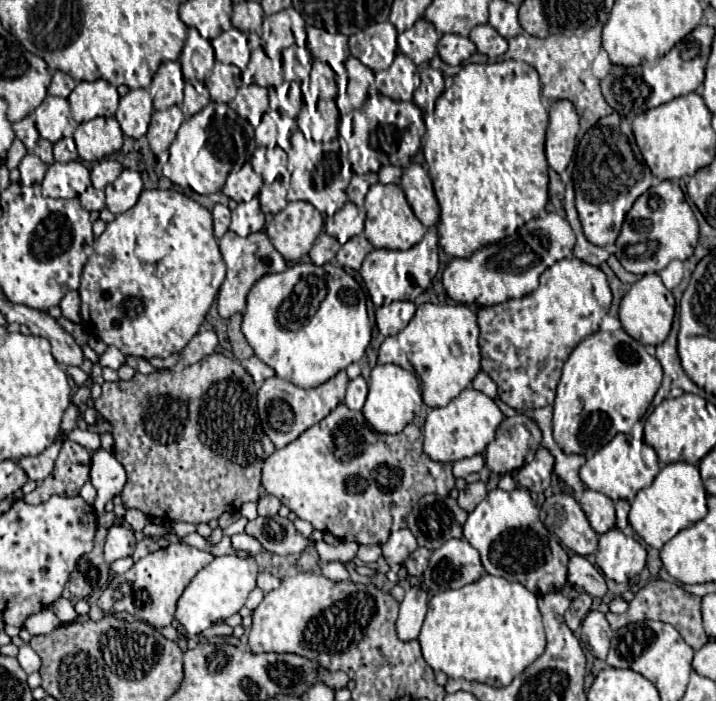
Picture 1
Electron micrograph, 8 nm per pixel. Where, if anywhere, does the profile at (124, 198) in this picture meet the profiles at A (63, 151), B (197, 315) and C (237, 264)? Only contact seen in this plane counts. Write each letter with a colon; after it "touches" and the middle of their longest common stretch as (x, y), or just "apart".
A: apart
B: touches (133, 205)
C: apart

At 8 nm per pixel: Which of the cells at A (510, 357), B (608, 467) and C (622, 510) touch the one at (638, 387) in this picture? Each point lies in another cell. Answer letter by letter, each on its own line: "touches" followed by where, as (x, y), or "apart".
A: touches (565, 363)
B: touches (613, 438)
C: apart

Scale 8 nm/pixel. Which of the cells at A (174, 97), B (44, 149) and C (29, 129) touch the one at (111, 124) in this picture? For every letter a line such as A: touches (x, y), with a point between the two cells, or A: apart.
A: apart
B: apart
C: apart

